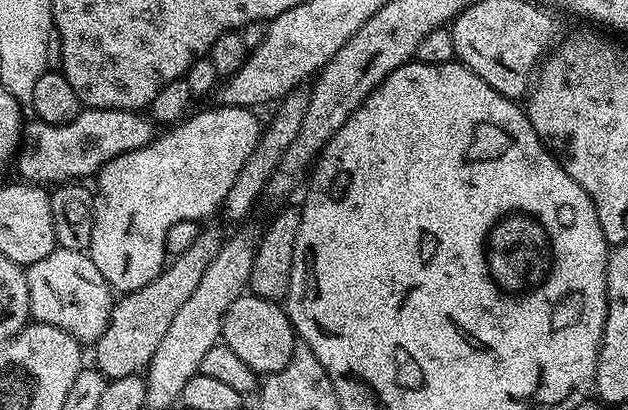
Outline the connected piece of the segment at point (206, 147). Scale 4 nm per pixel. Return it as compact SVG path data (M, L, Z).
M217 106L210 107L207 111L196 112L197 110L195 110L193 113L187 114L181 121L173 124L169 129L163 130L166 131L163 135L161 132L157 137L151 139L148 145L144 145L140 149L132 149L112 161L108 161L102 166L101 171L98 172L96 176L98 187L96 186L96 198L94 200L96 221L92 225L92 241L90 242L88 254L96 265L96 269L100 269L100 273L106 278L107 283L110 284L115 292L135 291L152 282L163 271L168 262L166 254L168 229L172 229L172 225L176 225L176 221L206 221L202 219L208 218L217 207L219 210L225 204L228 197L228 189L232 189L232 181L236 181L236 176L239 175L240 169L244 169L244 161L248 161L248 157L252 157L252 149L256 149L258 139L262 136L264 130L263 120L258 120L254 116L257 114L248 107Z

